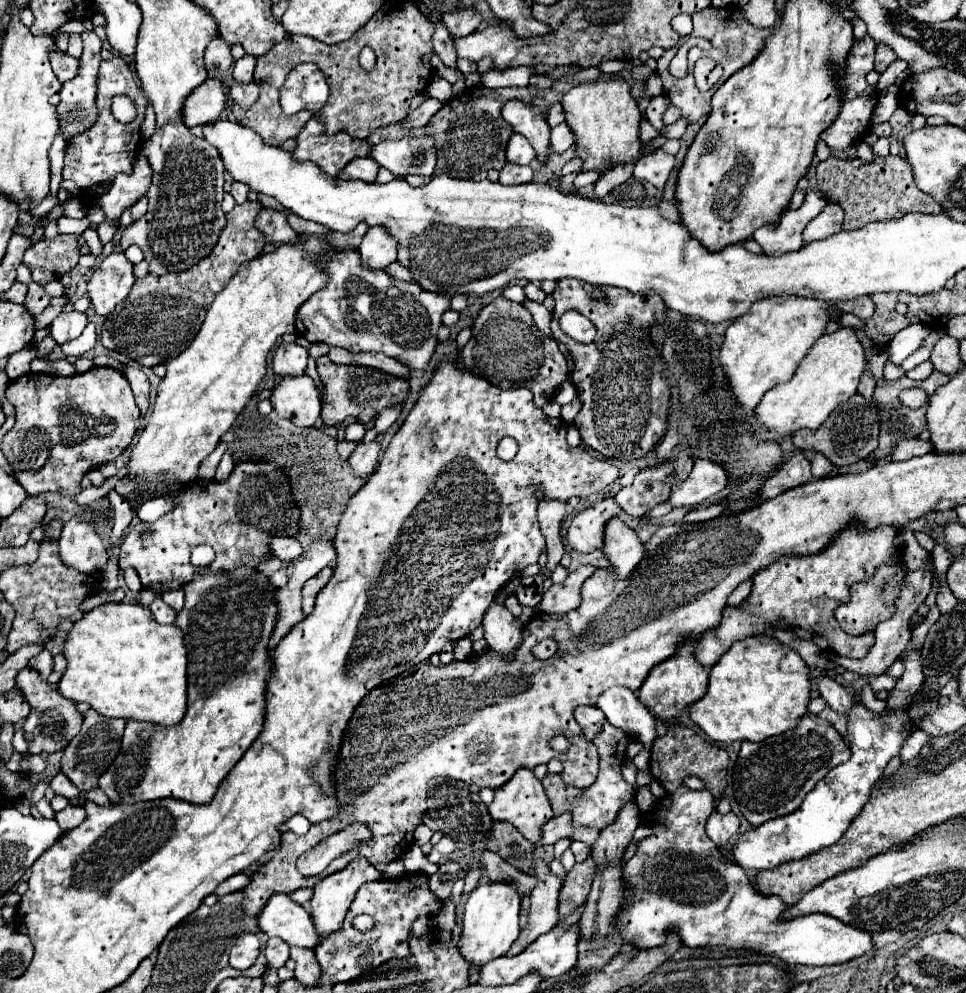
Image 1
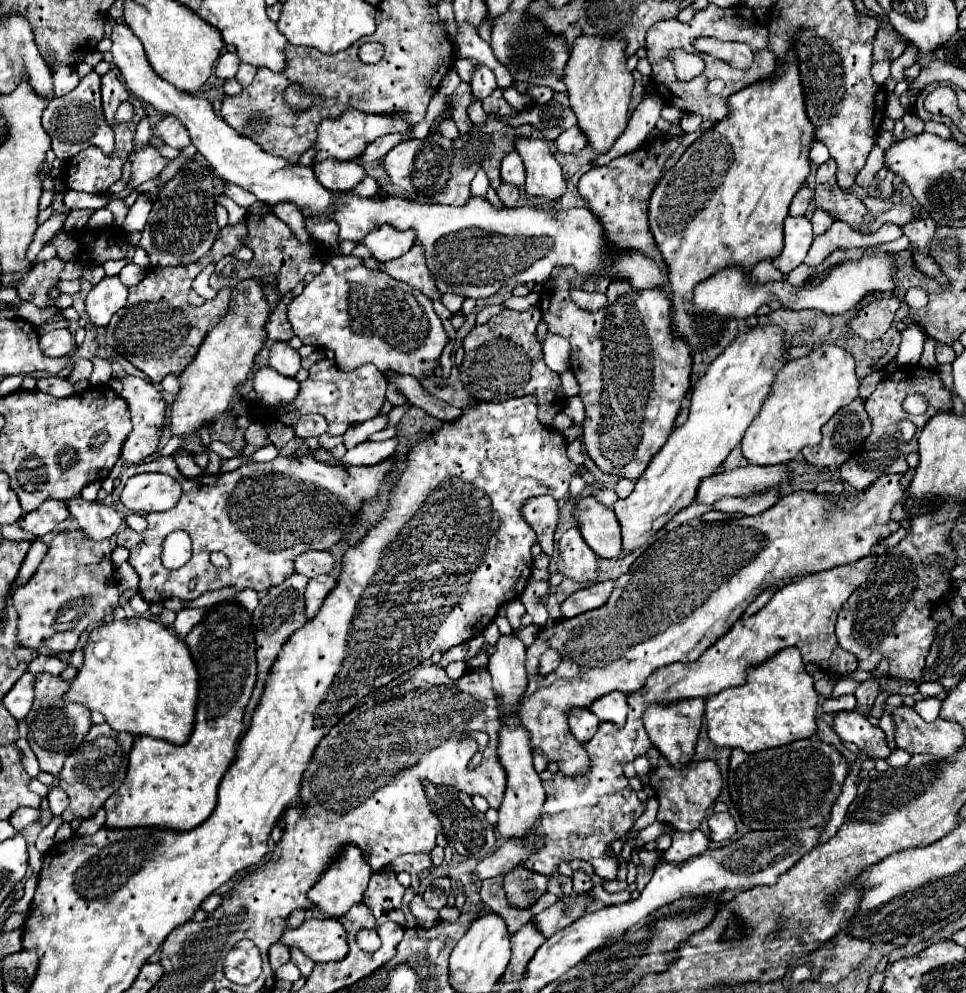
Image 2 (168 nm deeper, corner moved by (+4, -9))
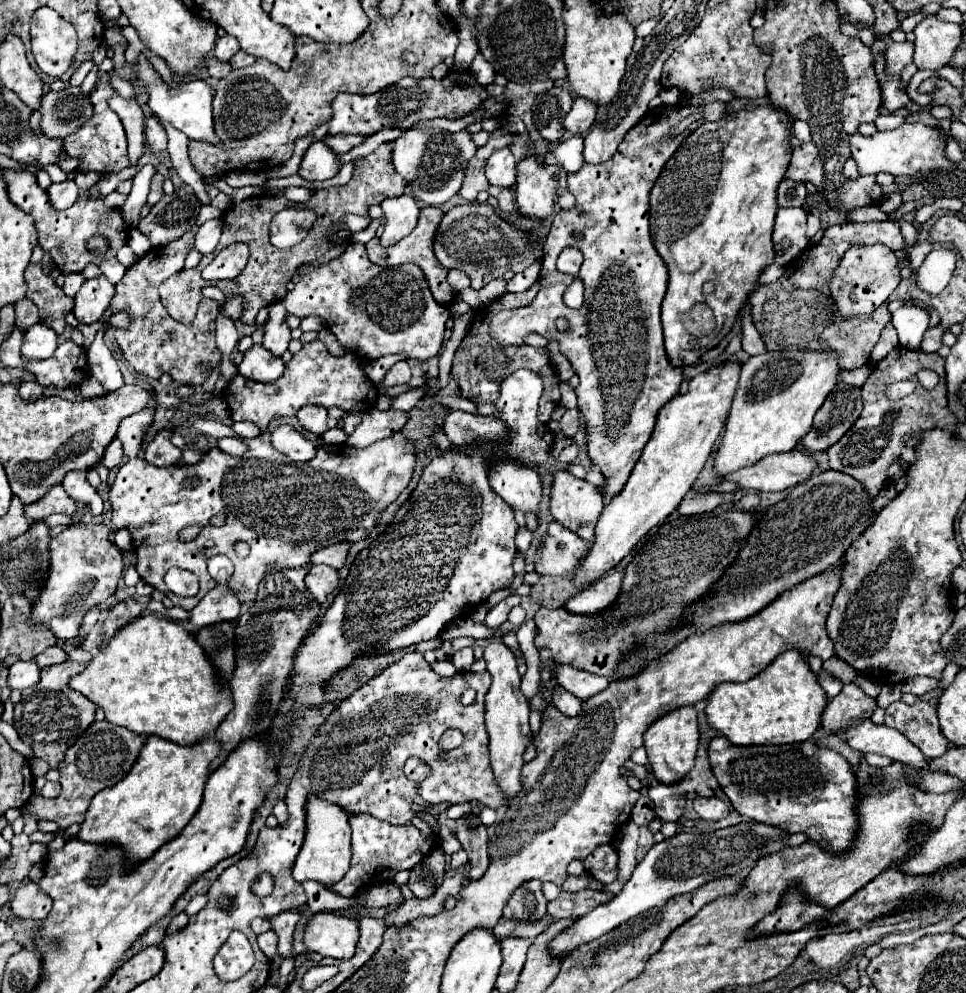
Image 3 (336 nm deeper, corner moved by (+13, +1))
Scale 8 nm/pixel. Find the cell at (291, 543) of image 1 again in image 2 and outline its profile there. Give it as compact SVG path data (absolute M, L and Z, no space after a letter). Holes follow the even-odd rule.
M304 551L304 553L296 555L296 559L294 559L296 573L306 575L306 577L330 573L332 565L334 565L334 559L326 551Z

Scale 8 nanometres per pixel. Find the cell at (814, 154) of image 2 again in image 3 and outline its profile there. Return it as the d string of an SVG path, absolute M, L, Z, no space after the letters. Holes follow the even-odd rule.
M795 121L795 123L793 123L793 135L795 135L801 143L811 141L811 131L809 131L809 125L807 125L805 121Z

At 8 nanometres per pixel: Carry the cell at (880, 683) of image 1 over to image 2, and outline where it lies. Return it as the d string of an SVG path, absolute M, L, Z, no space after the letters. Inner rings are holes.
M918 683L918 691L920 691L922 697L938 697L946 689L940 683Z

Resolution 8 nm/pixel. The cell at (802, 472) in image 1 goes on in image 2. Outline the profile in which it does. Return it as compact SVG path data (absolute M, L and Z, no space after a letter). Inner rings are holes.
M770 489L764 493L756 493L750 497L724 497L718 503L714 503L714 509L724 513L744 513L744 515L756 515L772 507L780 499L780 489Z

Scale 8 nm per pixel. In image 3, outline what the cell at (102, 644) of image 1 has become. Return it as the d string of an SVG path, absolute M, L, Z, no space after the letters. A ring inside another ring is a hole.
M143 615L139 621L135 619L123 627L69 685L97 703L105 711L109 723L127 727L139 735L157 735L179 745L195 745L195 741L203 741L203 737L213 737L233 705L231 689L223 689L223 685L215 681L215 669L211 669L211 661L207 661L195 637L181 623L155 615Z

